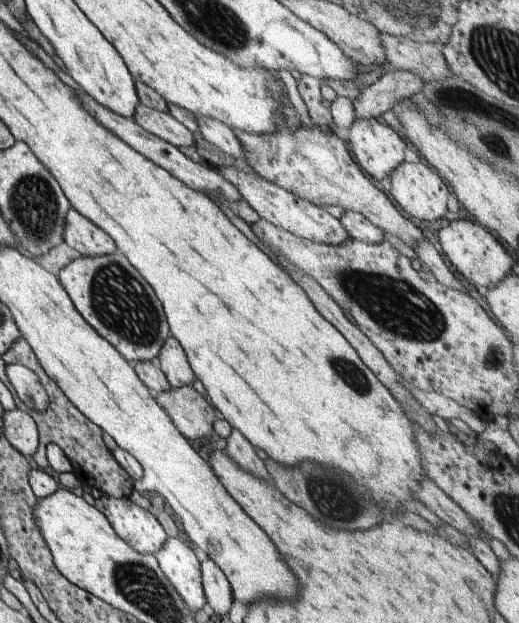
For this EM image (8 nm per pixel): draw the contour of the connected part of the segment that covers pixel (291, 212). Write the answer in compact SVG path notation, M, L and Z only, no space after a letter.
M213 167L236 187L236 190L241 194L241 198L245 198L246 202L256 210L261 219L271 222L274 226L287 230L296 236L331 245L339 245L350 238L339 218L332 216L324 207L312 204L280 188L273 182L265 181L262 177L258 178L258 176L239 170L236 167Z

